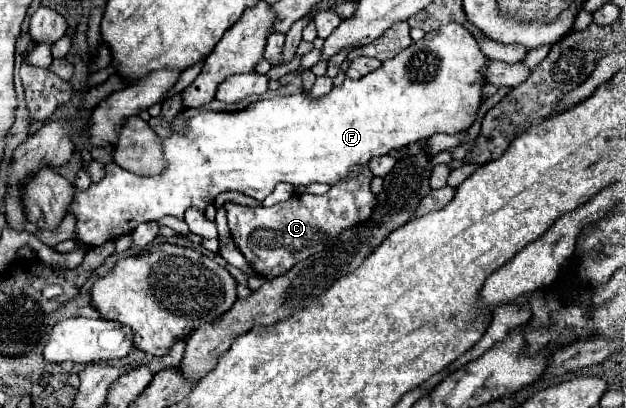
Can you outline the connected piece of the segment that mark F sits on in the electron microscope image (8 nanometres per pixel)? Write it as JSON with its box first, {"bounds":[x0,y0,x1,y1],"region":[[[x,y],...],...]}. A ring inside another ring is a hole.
{"bounds":[70,24,488,246],"region":[[[446,24],[428,32],[420,42],[412,42],[394,58],[382,62],[378,70],[360,80],[346,78],[342,86],[332,88],[326,98],[312,100],[308,92],[294,96],[270,98],[254,102],[242,112],[202,112],[190,120],[186,134],[172,134],[162,140],[168,168],[158,178],[132,174],[118,164],[106,166],[106,176],[98,184],[90,184],[86,192],[76,192],[70,210],[76,216],[76,240],[86,246],[100,246],[106,240],[116,240],[132,234],[138,224],[158,220],[162,216],[184,218],[186,208],[206,210],[208,202],[224,190],[236,190],[256,200],[264,200],[278,182],[308,186],[324,182],[328,186],[354,176],[360,166],[368,166],[374,156],[384,156],[390,150],[412,142],[428,140],[436,132],[458,134],[468,130],[482,104],[482,88],[486,78],[482,70],[488,58],[482,54],[476,38],[460,24]]]}

